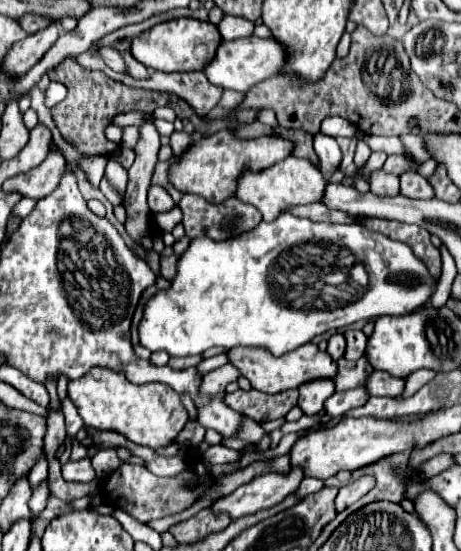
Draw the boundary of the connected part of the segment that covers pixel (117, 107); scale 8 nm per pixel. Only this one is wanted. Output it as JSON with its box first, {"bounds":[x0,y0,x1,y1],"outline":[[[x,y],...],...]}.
{"bounds":[47,59,231,157],"outline":[[[65,59],[61,61],[55,69],[47,71],[51,81],[59,81],[67,87],[67,99],[63,103],[59,103],[57,107],[51,109],[53,113],[53,121],[57,125],[57,129],[61,131],[61,137],[67,139],[71,145],[75,145],[81,153],[87,155],[103,155],[103,157],[111,157],[113,149],[117,149],[117,145],[113,145],[107,137],[105,137],[105,127],[111,123],[111,119],[119,113],[127,113],[127,111],[143,111],[143,113],[153,113],[157,107],[165,107],[169,105],[179,119],[187,119],[193,123],[193,127],[205,135],[213,135],[219,129],[231,129],[229,121],[213,121],[209,125],[203,123],[203,119],[195,117],[195,113],[191,113],[191,107],[171,95],[171,93],[159,93],[159,91],[145,91],[145,89],[131,89],[123,83],[111,81],[105,73],[99,71],[89,71],[83,69],[75,59]]]}

